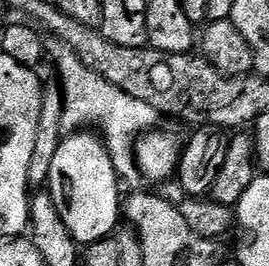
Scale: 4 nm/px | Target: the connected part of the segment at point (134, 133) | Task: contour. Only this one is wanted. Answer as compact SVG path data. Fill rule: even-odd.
M46 38L46 52L49 61L54 61L58 69L62 95L64 96L64 124L63 131L67 135L93 128L106 144L110 159L119 168L133 167L134 143L143 134L155 129L159 125L160 115L156 108L144 104L144 100L136 100L136 96L128 96L128 92L120 92L116 84L108 84L104 76L96 76L92 68L80 64L80 59L68 44L55 38Z

